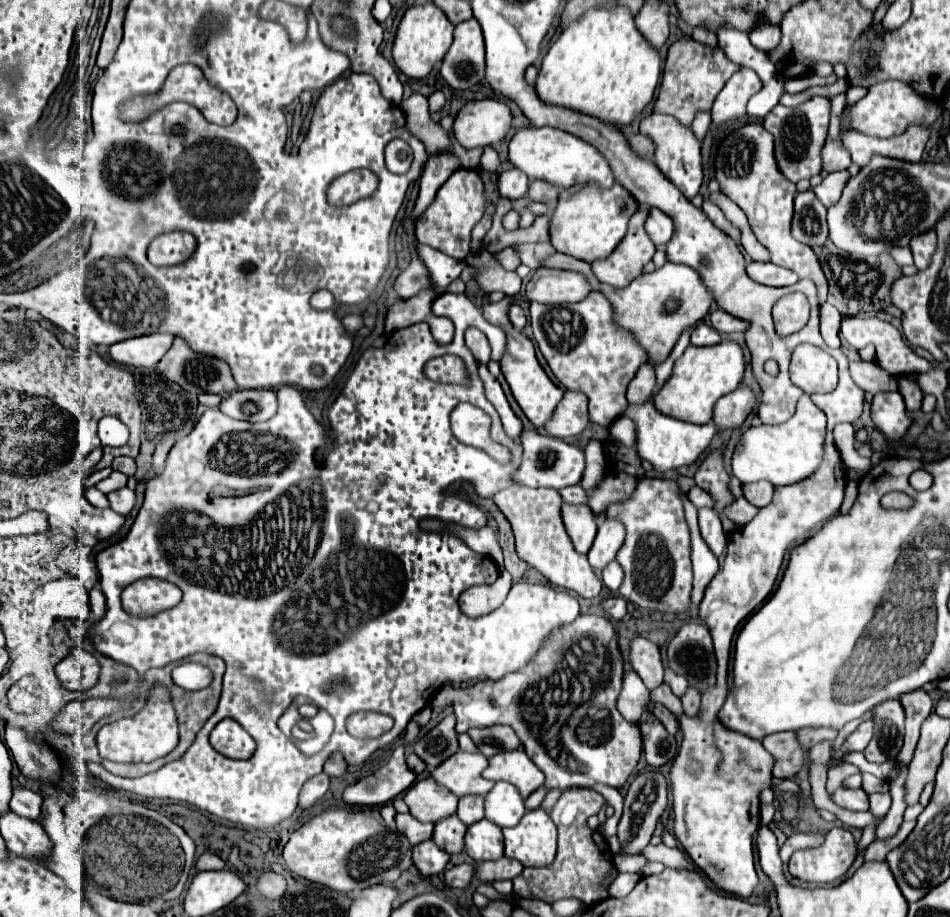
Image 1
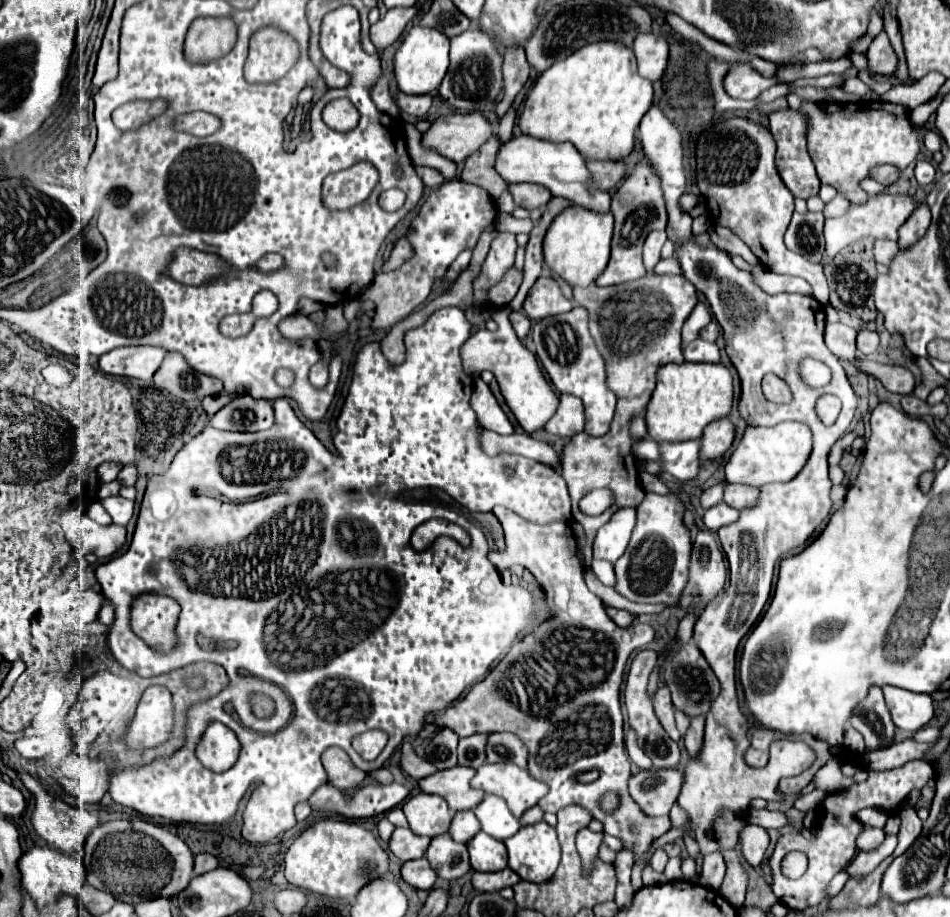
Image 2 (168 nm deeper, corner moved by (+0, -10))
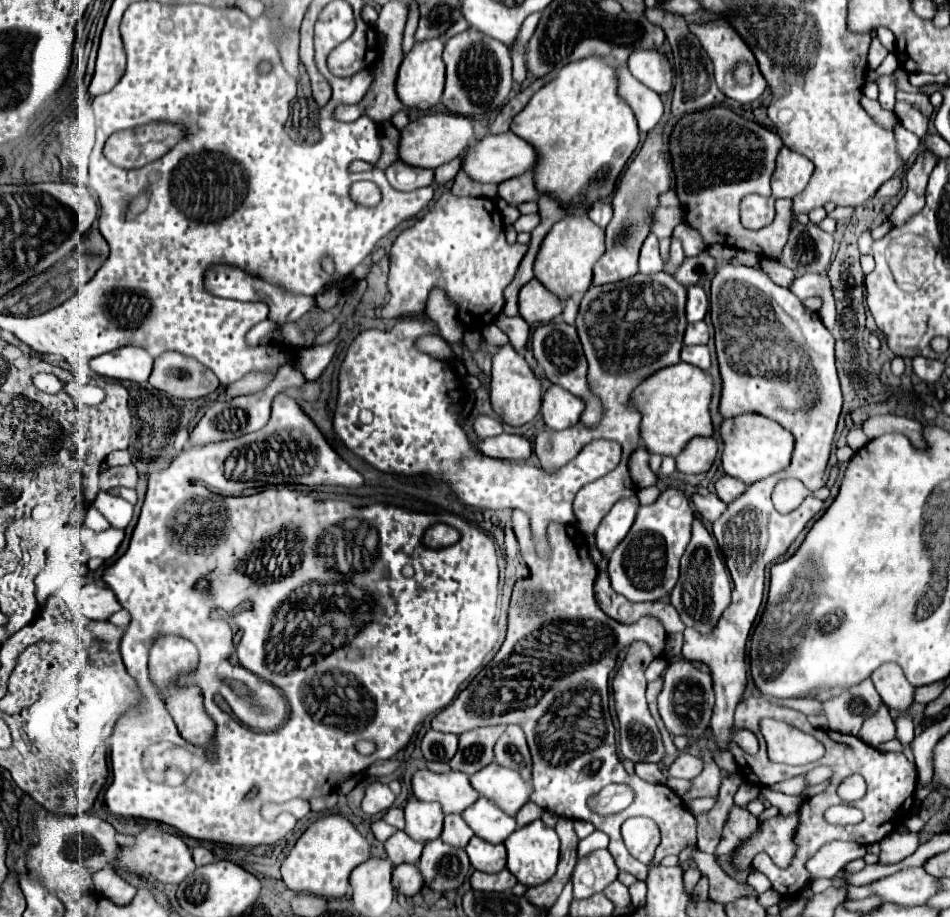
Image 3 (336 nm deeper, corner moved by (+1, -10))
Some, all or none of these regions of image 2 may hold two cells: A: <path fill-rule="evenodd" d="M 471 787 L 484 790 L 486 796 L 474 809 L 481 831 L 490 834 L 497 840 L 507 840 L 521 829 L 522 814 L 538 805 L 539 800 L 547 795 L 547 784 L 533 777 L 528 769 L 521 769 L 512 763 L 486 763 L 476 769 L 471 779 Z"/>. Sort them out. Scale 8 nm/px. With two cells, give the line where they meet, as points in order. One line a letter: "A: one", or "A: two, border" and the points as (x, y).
A: two, border (486, 794), (498, 795), (505, 802), (508, 809), (519, 819)

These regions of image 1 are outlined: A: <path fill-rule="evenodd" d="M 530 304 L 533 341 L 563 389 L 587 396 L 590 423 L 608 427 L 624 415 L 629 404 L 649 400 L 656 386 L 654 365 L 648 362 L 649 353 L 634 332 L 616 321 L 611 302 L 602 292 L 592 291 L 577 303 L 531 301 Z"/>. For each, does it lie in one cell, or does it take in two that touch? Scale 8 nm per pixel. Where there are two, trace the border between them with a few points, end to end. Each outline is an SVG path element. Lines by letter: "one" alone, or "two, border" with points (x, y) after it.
A: two, border (647, 361), (636, 370), (627, 385), (625, 396), (629, 403)

